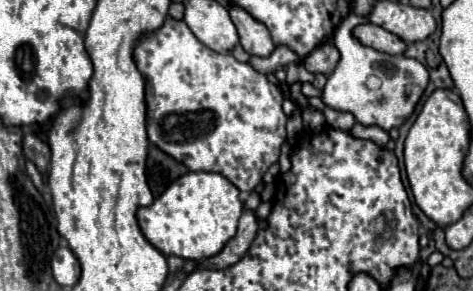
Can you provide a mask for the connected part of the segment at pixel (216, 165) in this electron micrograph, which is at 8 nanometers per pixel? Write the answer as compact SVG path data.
M166 19L166 23L152 35L148 37L142 37L142 41L138 43L136 51L134 51L134 61L140 69L140 73L144 75L146 79L146 103L148 103L148 117L146 117L146 129L148 129L148 139L158 145L162 151L166 151L168 155L172 155L176 161L184 163L190 171L210 171L210 173L220 173L224 175L234 187L238 187L242 193L250 193L260 181L262 181L262 175L274 165L278 163L278 157L280 157L280 147L286 139L286 115L282 111L282 101L284 101L284 95L280 93L280 89L268 81L268 77L264 73L258 73L250 63L240 63L236 61L232 55L220 55L212 49L208 49L206 45L202 45L194 33L188 29L188 25L184 21L174 21L174 19Z

